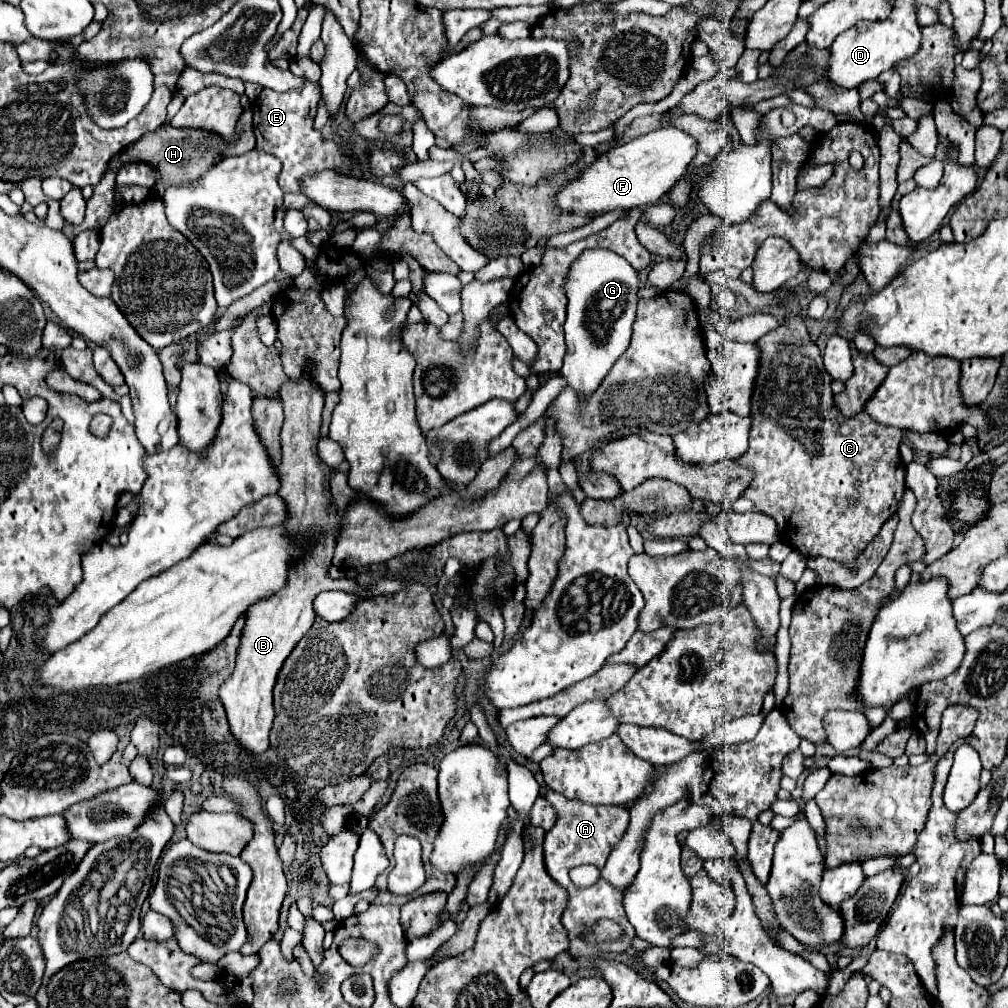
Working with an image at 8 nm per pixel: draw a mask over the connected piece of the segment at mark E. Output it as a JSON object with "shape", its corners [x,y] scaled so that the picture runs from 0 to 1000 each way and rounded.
{"shape":[[[303,78],[301,88],[275,92],[261,88],[251,100],[251,130],[255,136],[255,146],[277,156],[281,170],[277,174],[277,184],[283,191],[297,191],[297,178],[303,172],[342,166],[346,160],[336,152],[336,146],[330,140],[322,140],[316,130],[311,128],[311,118],[316,102],[316,84]]]}

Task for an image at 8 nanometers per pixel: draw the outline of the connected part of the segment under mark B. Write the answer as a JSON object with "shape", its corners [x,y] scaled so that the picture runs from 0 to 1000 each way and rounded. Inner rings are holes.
{"shape":[[[291,376],[285,378],[285,384],[281,384],[279,396],[283,416],[279,424],[280,457],[277,463],[279,483],[275,491],[285,501],[285,515],[281,523],[293,535],[307,537],[307,533],[313,533],[313,539],[307,539],[307,547],[289,561],[283,582],[279,582],[269,592],[259,594],[245,604],[245,618],[241,622],[233,666],[217,684],[227,725],[235,733],[239,743],[245,745],[249,751],[259,749],[267,743],[267,725],[273,713],[271,680],[281,656],[287,652],[297,634],[309,624],[314,612],[311,604],[313,592],[320,586],[330,584],[374,592],[389,589],[400,584],[405,576],[414,575],[414,572],[410,571],[378,574],[374,578],[368,578],[368,582],[360,584],[352,576],[330,576],[326,572],[326,559],[330,553],[332,533],[336,527],[336,515],[332,511],[332,499],[326,485],[330,467],[322,463],[322,459],[318,459],[314,451],[320,394],[322,392],[316,388],[316,384],[313,384],[307,376]]]}

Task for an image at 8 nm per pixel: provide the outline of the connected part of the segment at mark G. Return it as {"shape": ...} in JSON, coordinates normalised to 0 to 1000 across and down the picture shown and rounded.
{"shape":[[[582,247],[566,263],[559,281],[563,293],[563,352],[557,368],[574,392],[582,394],[590,388],[608,364],[610,356],[614,356],[624,344],[626,322],[630,318],[630,305],[634,299],[634,281],[634,271],[616,253],[604,247]]]}

